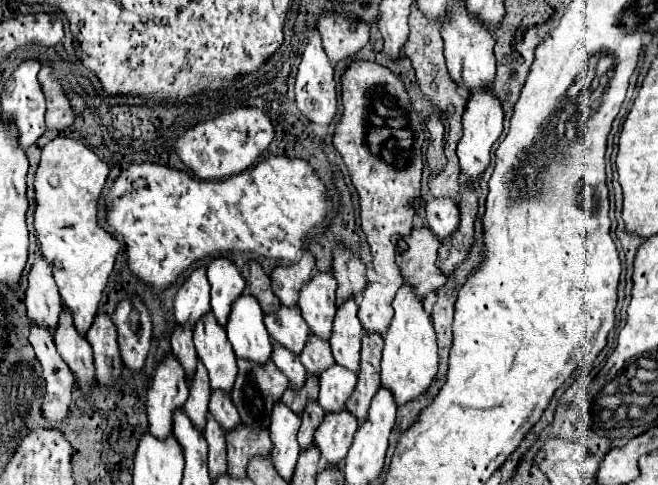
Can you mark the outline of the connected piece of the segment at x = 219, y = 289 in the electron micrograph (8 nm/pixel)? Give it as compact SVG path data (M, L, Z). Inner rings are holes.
M214 258L208 264L208 280L212 286L212 312L216 320L226 326L228 312L232 306L232 300L240 296L246 288L246 282L238 270L238 266L230 258Z

